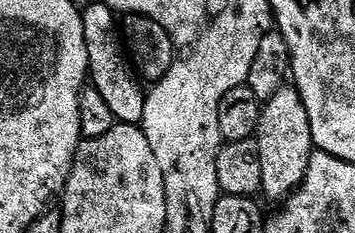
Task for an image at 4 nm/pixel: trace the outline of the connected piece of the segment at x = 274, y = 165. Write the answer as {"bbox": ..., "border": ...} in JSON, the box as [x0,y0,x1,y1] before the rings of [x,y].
{"bbox":[254,84,315,204],"border":[[[284,84],[268,102],[262,103],[262,108],[259,129],[254,136],[257,148],[261,148],[261,194],[279,204],[303,183],[315,141],[309,128],[309,112],[305,112],[305,104],[294,85]]]}

